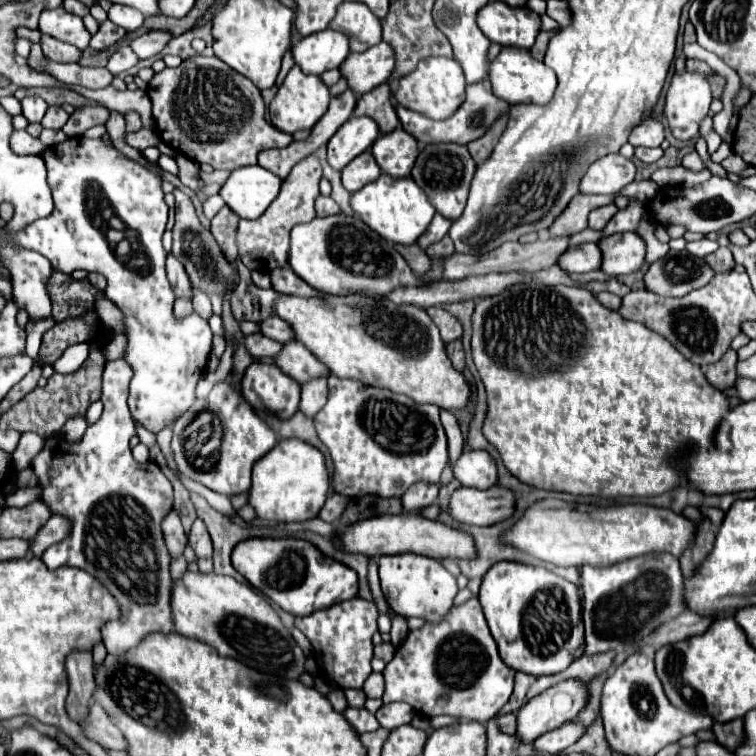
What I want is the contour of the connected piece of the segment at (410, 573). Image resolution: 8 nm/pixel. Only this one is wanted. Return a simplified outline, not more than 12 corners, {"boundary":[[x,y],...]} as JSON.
{"boundary":[[381,556],[381,590],[405,618],[439,622],[457,594],[439,560]]}

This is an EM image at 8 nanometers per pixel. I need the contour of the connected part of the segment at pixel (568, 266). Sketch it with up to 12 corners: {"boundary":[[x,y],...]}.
{"boundary":[[577,244],[557,260],[565,272],[591,272],[601,266],[597,244]]}

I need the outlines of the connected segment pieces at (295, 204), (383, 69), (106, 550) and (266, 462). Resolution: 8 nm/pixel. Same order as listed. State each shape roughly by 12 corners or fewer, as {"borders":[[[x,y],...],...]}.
{"borders":[[[303,158],[257,220],[239,220],[249,270],[287,266],[289,232],[315,218],[321,162]],[[387,42],[349,54],[339,66],[361,96],[387,82],[395,58]],[[106,362],[103,414],[31,462],[73,524],[41,560],[117,598],[115,656],[173,632],[161,522],[171,482],[137,464],[133,370]],[[289,438],[253,466],[259,518],[305,522],[327,500],[325,456]]]}

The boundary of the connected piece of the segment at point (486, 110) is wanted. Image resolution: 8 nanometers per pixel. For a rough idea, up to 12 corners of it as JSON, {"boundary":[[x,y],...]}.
{"boundary":[[491,82],[467,86],[445,122],[395,106],[417,142],[469,144],[509,112]]}

